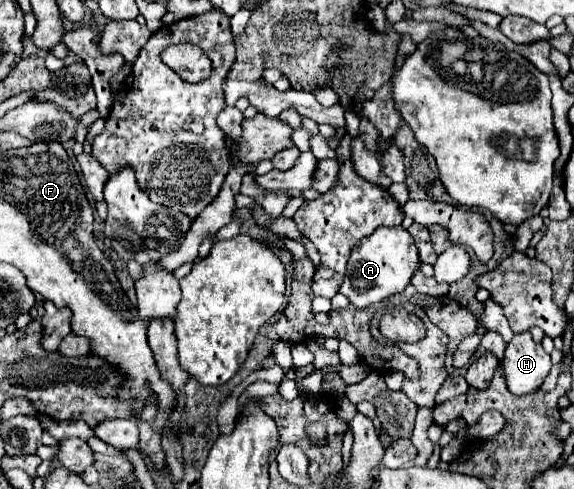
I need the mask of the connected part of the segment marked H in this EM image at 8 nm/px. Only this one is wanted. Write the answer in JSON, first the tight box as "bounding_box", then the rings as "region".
{"bounding_box":[503,332,551,396],"region":[[[523,332],[507,344],[503,370],[511,394],[525,396],[539,390],[551,370],[551,358],[541,344],[533,342],[529,332]]]}

